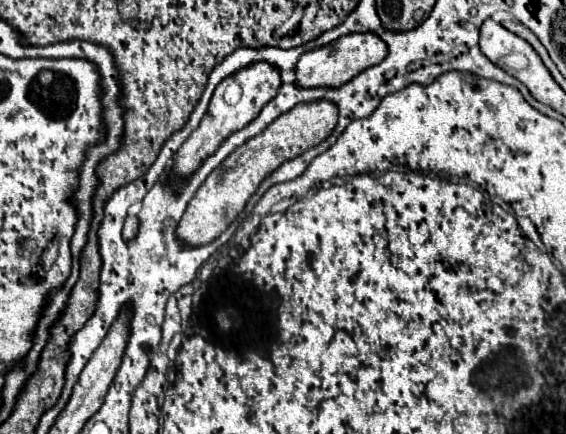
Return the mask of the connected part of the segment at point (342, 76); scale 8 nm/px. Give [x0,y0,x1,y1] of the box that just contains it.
[296,33,386,89]

